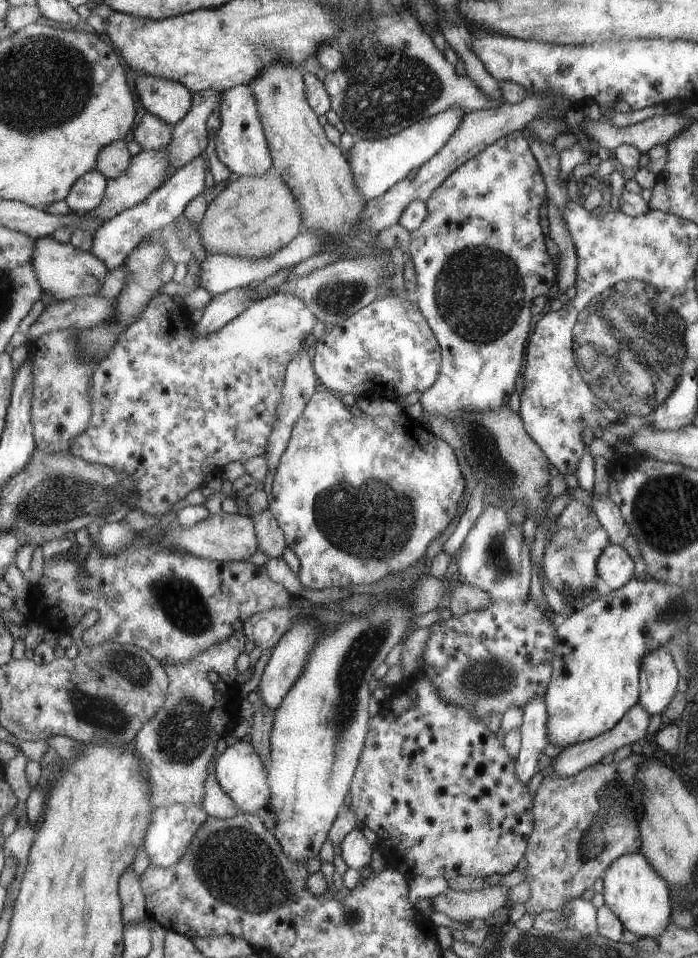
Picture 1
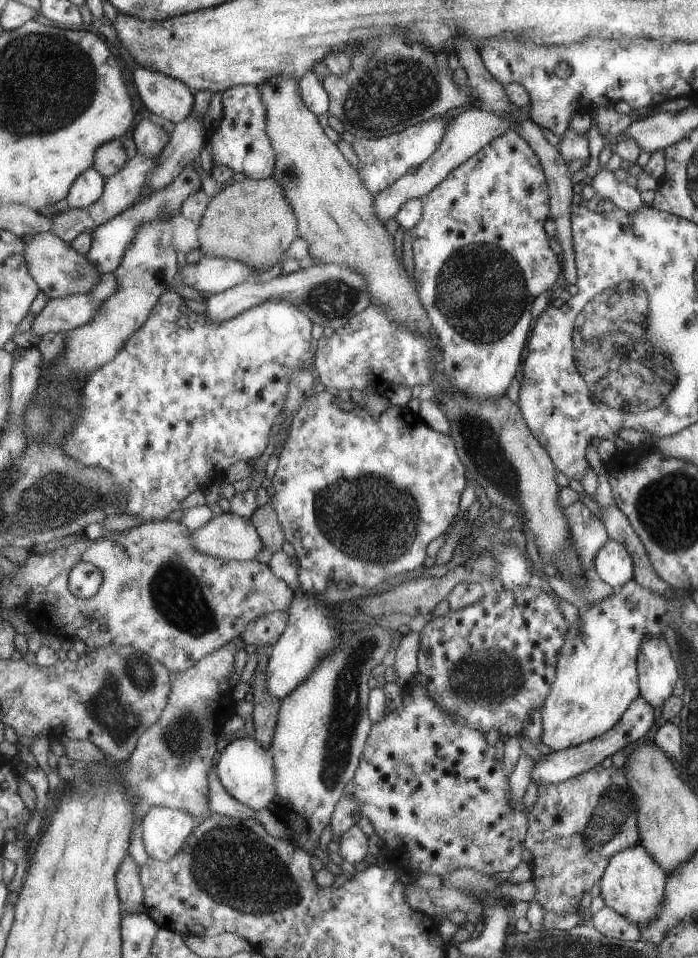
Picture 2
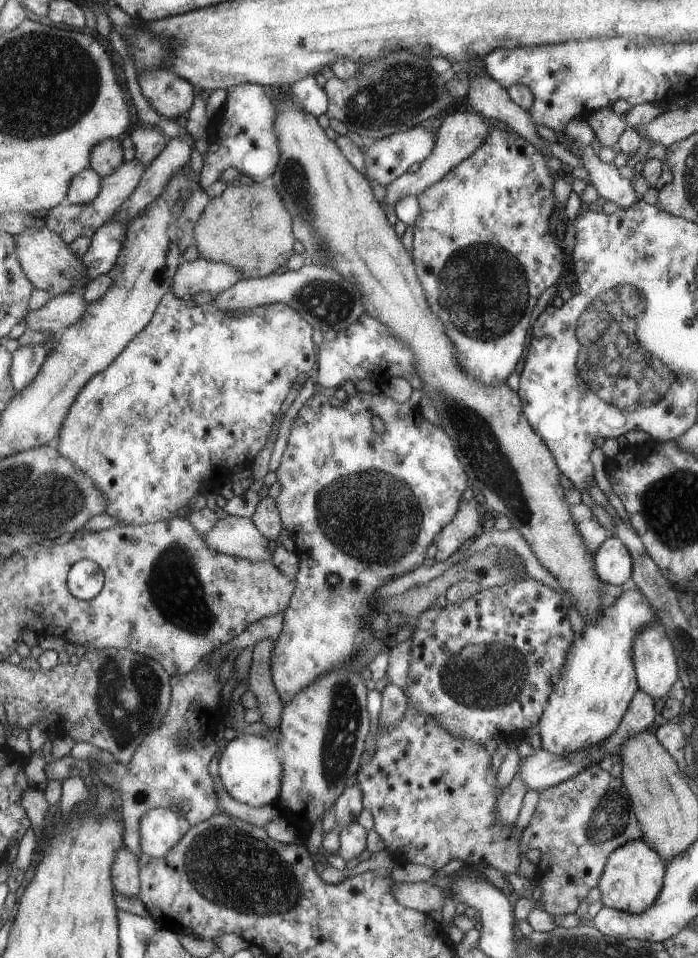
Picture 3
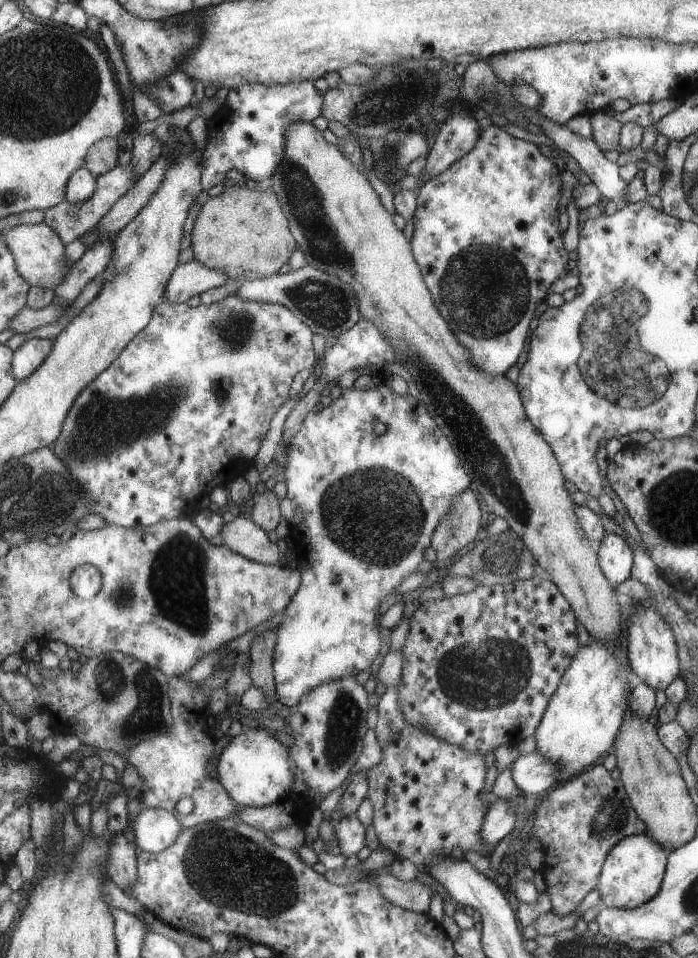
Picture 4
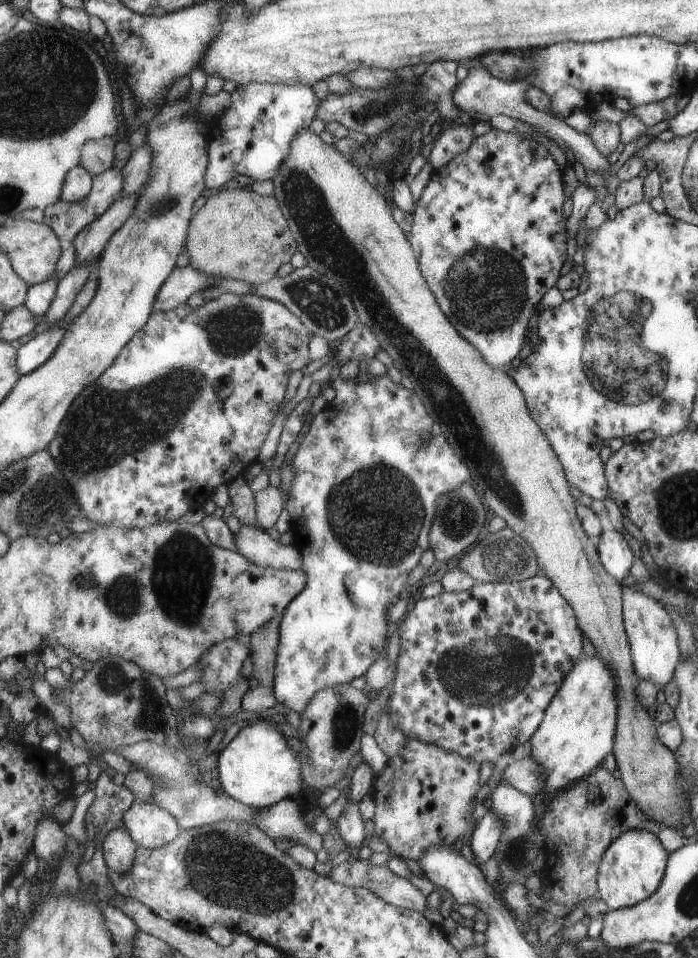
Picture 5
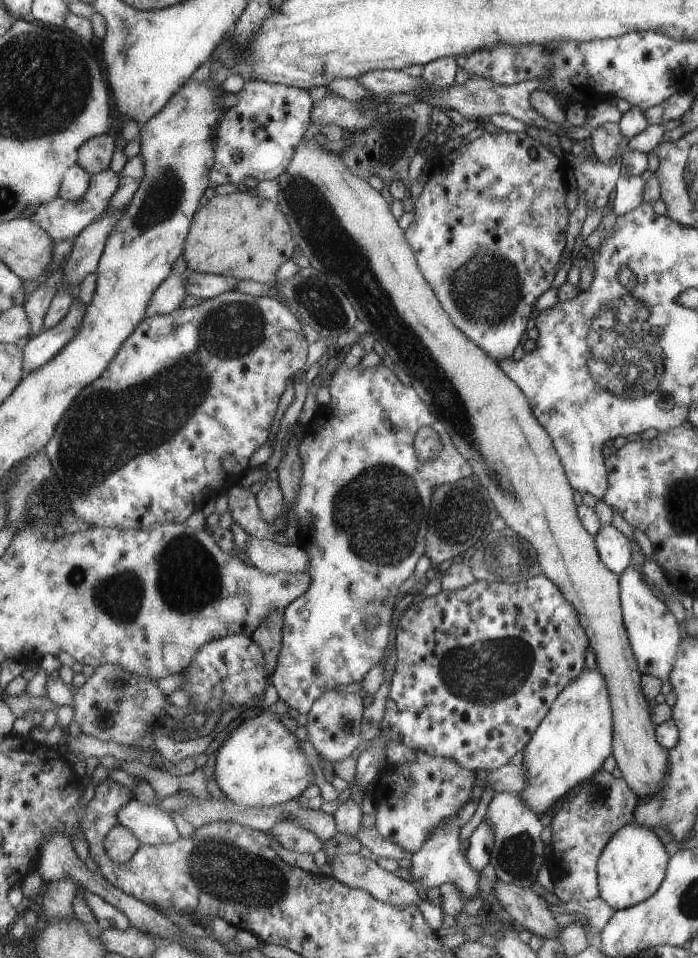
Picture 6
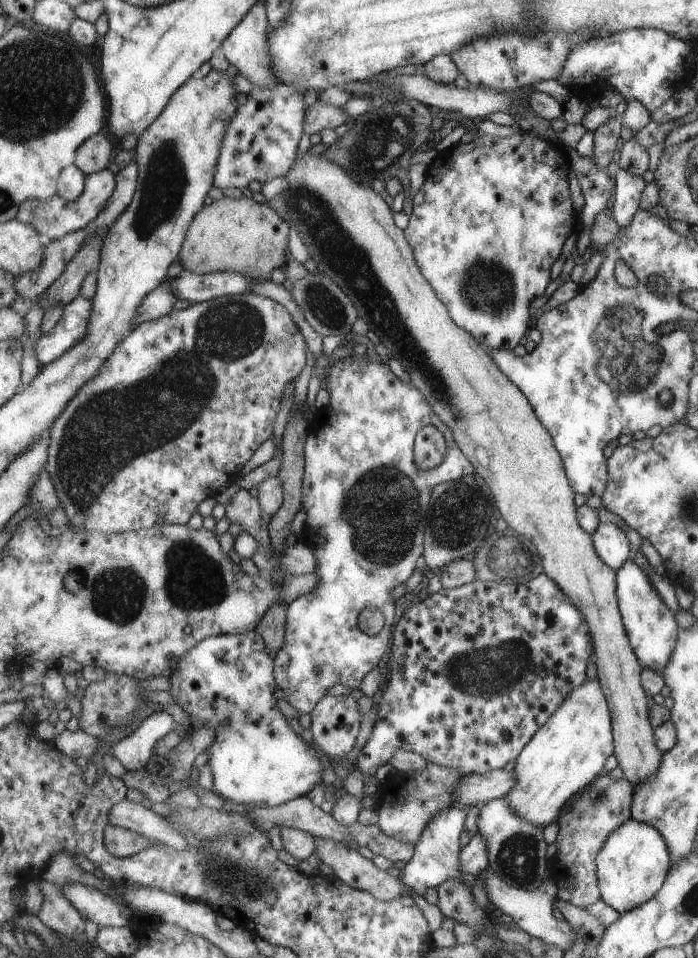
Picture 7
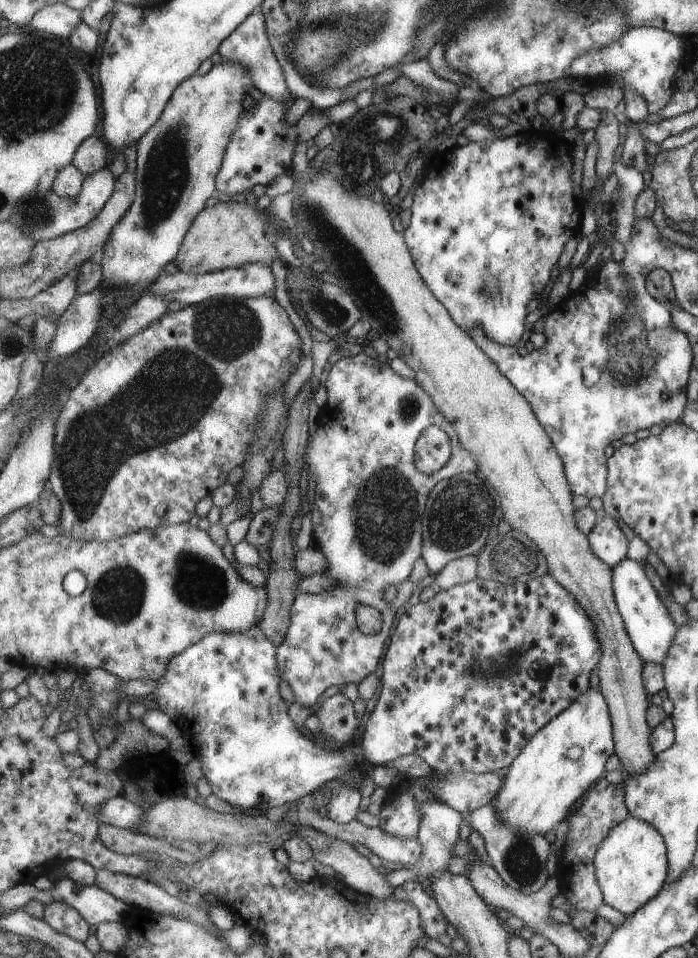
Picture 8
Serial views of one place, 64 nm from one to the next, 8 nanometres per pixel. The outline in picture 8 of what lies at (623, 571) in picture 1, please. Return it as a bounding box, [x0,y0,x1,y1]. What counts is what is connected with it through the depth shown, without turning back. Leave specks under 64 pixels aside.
[587,515,628,567]

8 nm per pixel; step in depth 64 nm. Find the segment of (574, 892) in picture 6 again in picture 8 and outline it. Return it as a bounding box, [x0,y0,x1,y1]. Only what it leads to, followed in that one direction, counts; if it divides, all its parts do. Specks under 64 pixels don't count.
[555,778,628,912]

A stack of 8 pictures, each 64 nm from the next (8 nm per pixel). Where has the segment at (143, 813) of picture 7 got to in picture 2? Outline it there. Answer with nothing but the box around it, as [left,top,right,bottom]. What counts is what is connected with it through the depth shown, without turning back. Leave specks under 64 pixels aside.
[139,807,204,862]

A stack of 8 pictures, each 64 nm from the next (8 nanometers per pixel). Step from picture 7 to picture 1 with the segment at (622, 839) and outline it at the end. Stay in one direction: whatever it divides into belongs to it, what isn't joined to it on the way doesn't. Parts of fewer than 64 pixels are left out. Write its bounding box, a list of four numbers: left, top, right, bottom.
[601,850,673,938]

